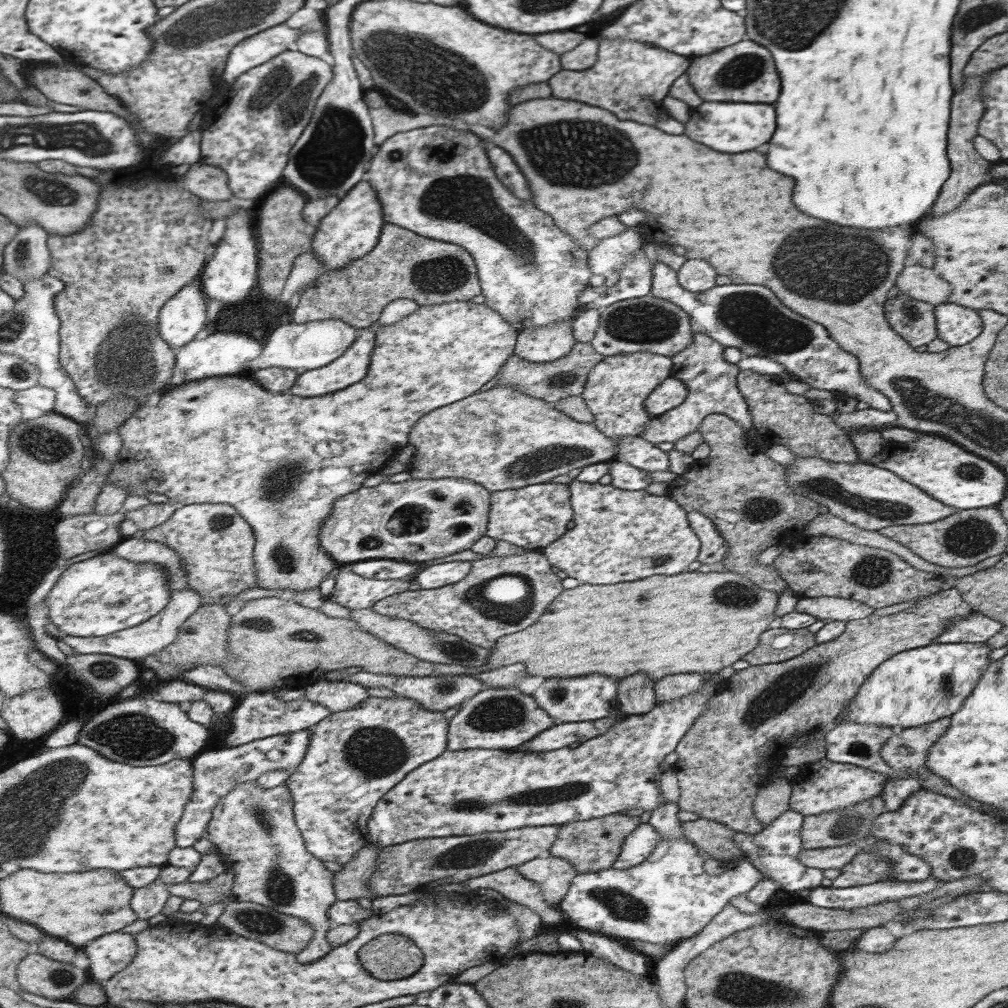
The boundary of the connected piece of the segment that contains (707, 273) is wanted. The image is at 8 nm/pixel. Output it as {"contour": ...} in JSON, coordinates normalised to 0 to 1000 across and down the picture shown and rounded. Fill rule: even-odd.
{"contour":[[[682,258],[671,270],[675,285],[695,290],[709,284],[710,270],[699,258]]]}

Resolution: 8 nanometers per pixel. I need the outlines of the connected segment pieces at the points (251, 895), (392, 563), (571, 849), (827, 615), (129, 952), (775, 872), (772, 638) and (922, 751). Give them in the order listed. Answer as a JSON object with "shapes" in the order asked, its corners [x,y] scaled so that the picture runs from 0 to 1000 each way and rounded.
{"shapes":[[[[255,775],[245,776],[236,778],[225,790],[220,792],[220,795],[215,799],[213,806],[209,812],[209,816],[207,816],[207,822],[205,823],[206,833],[212,838],[215,839],[219,848],[222,849],[222,854],[225,859],[229,859],[233,862],[234,865],[234,875],[230,881],[230,887],[234,893],[241,895],[254,895],[258,898],[268,899],[275,904],[280,904],[281,907],[288,907],[289,909],[302,911],[305,915],[308,915],[309,919],[312,919],[313,927],[308,935],[307,938],[299,943],[295,950],[299,956],[311,956],[324,948],[330,941],[329,937],[325,931],[325,925],[330,920],[331,916],[327,911],[327,901],[334,895],[334,887],[332,887],[332,881],[330,881],[330,867],[317,851],[314,851],[312,847],[309,847],[309,844],[305,843],[304,832],[300,828],[300,824],[296,821],[296,817],[293,813],[292,808],[292,792],[289,786],[288,781],[283,779],[272,780],[271,782],[259,781],[256,779]]],[[[393,555],[356,557],[348,560],[348,565],[360,573],[400,575],[415,568],[415,559],[405,559]]],[[[609,807],[585,814],[567,814],[555,818],[553,833],[545,841],[545,847],[562,851],[573,865],[592,865],[607,859],[615,846],[619,831],[634,819],[634,812]]],[[[832,592],[793,593],[787,606],[805,609],[812,615],[846,616],[861,612],[866,604],[855,597]]],[[[114,925],[104,927],[104,931],[96,931],[82,942],[90,951],[93,973],[102,974],[130,957],[137,946],[137,934],[134,928]]],[[[782,802],[781,806],[769,813],[759,823],[748,828],[733,824],[726,827],[727,837],[734,845],[735,851],[750,860],[756,869],[767,872],[778,885],[790,886],[799,881],[809,881],[816,873],[814,863],[801,860],[792,851],[796,843],[795,824],[798,813],[792,805]]],[[[766,621],[765,625],[755,629],[748,644],[735,654],[745,661],[777,657],[809,641],[809,632],[801,622],[785,625]]],[[[934,712],[932,715],[908,722],[898,722],[883,730],[872,744],[873,752],[883,760],[885,768],[880,773],[899,772],[899,768],[912,761],[918,760],[923,750],[923,743],[936,731],[942,721],[942,712]]]]}

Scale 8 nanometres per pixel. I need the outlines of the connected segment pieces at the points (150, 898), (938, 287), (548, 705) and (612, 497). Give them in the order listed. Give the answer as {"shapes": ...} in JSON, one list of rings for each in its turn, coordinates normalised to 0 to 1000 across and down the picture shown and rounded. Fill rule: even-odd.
{"shapes":[[[[155,874],[148,879],[134,882],[130,891],[130,903],[134,903],[136,912],[148,914],[161,906],[171,888],[168,881],[169,878]]],[[[907,261],[902,262],[892,272],[888,284],[892,291],[927,305],[940,300],[943,292],[942,282],[935,278],[926,267],[916,266]]],[[[601,671],[541,674],[528,690],[533,694],[534,700],[547,710],[551,719],[606,711],[608,704],[613,704],[612,679]]],[[[566,475],[565,498],[568,500],[568,523],[563,525],[549,540],[540,542],[536,547],[547,559],[576,579],[610,579],[626,577],[642,571],[680,568],[682,561],[691,555],[694,538],[686,526],[681,507],[664,490],[652,492],[638,486],[616,486],[608,482],[581,480]]]]}

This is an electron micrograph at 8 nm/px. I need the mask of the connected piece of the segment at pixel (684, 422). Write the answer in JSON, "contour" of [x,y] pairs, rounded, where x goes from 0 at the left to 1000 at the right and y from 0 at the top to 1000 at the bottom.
{"contour":[[[688,330],[688,339],[676,350],[666,354],[668,373],[676,376],[683,390],[676,402],[670,403],[662,410],[652,412],[636,431],[638,437],[648,439],[667,438],[692,427],[695,419],[704,411],[718,411],[732,419],[738,428],[746,425],[745,412],[739,396],[731,384],[732,363],[723,361],[717,355],[718,345],[706,333]]]}

